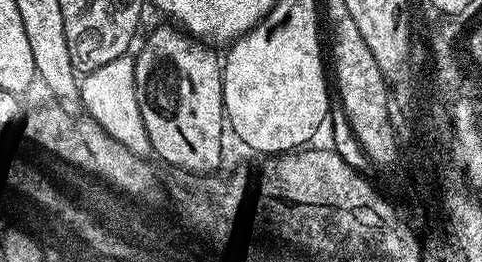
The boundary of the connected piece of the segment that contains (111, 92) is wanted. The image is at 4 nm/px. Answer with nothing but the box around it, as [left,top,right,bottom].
[79,54,151,157]

